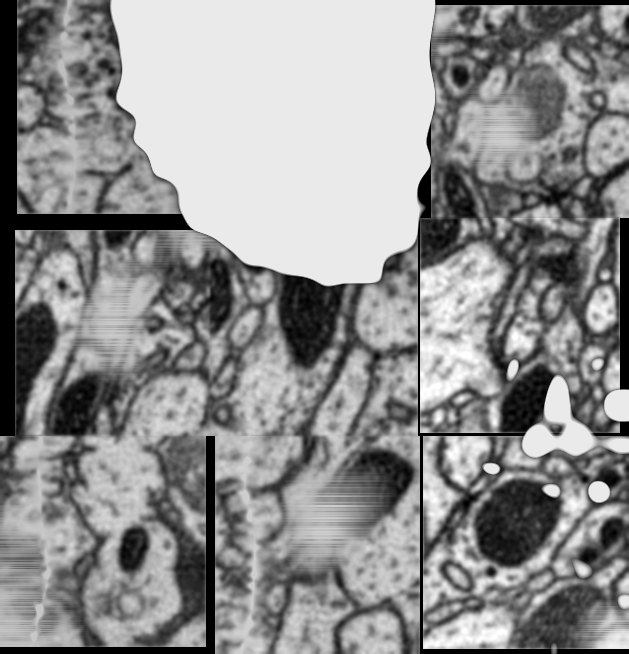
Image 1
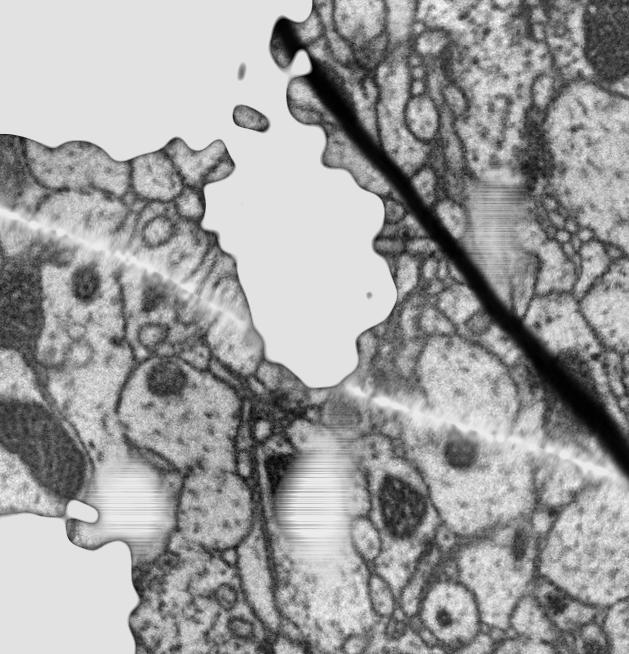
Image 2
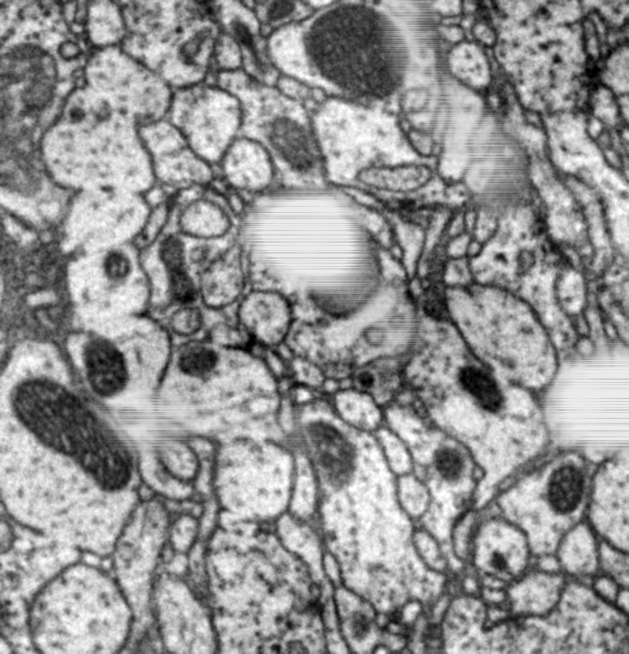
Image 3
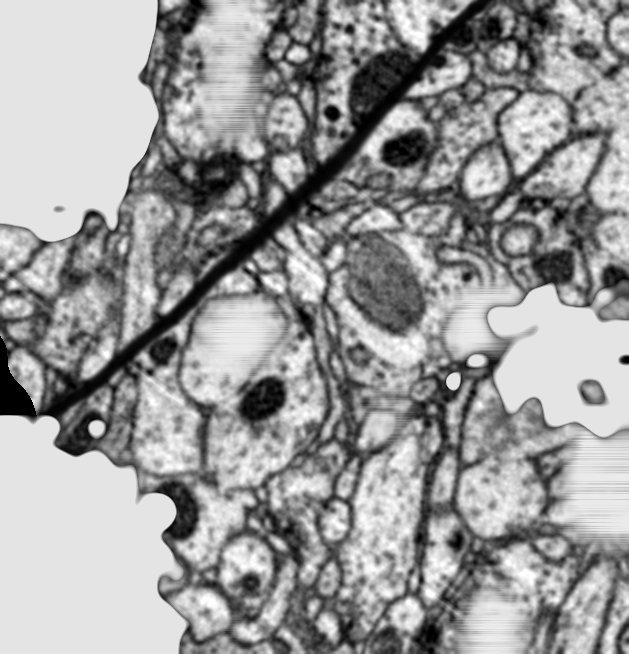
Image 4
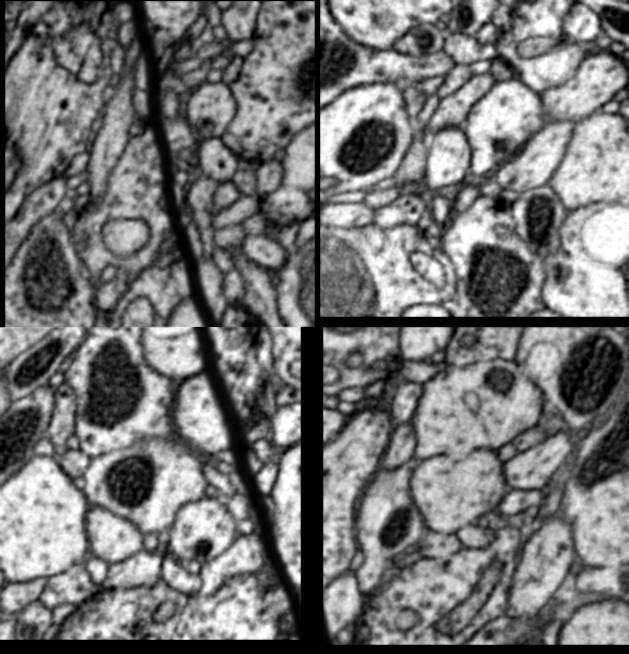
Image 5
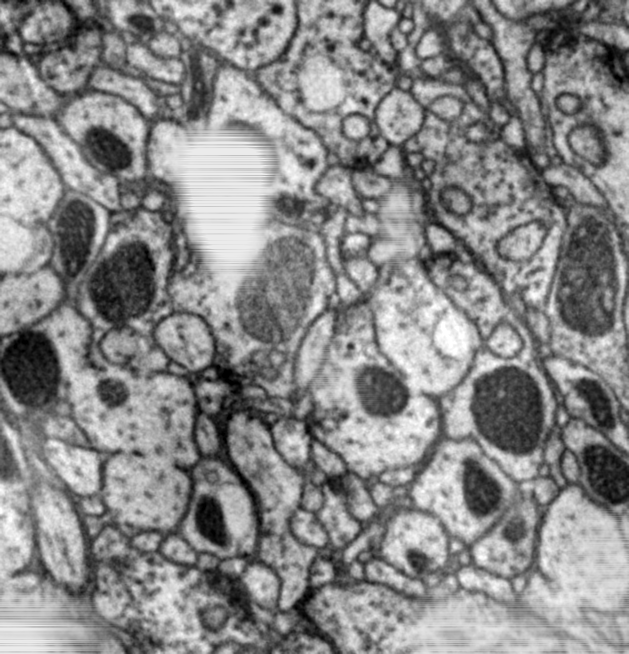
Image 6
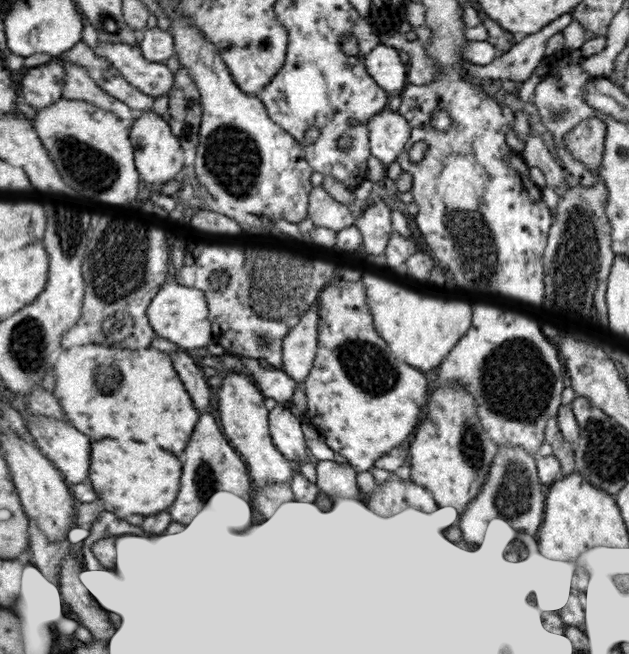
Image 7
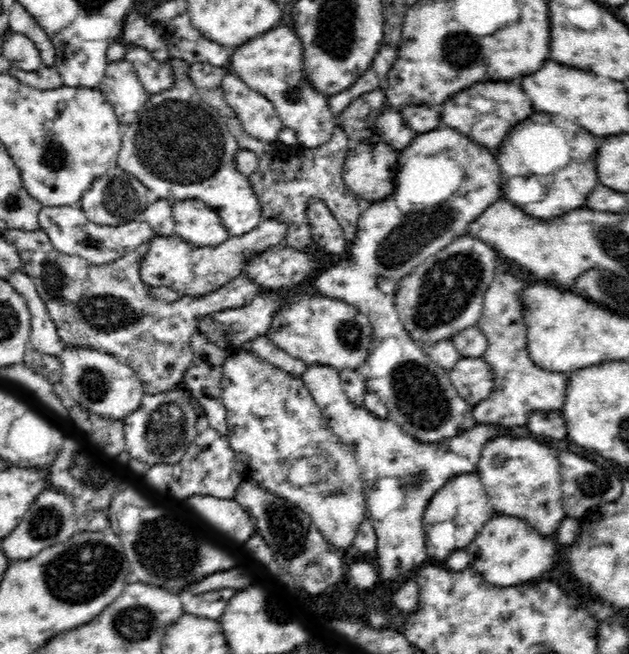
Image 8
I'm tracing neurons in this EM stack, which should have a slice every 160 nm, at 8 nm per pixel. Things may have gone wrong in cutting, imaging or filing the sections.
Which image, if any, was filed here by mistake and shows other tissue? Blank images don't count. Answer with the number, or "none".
8

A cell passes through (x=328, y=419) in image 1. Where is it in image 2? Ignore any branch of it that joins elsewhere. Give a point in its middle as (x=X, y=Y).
(x=257, y=582)

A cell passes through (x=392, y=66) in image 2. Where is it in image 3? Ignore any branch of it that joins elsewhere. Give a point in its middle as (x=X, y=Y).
(x=466, y=108)

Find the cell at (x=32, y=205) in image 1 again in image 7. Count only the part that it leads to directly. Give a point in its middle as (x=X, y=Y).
(x=95, y=151)

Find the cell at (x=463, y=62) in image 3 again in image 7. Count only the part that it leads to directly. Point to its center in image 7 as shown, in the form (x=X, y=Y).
(x=387, y=133)

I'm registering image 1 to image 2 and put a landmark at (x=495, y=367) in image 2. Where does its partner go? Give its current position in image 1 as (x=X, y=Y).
(x=153, y=379)

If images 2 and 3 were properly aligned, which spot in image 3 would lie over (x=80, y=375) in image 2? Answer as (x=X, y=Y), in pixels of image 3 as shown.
(x=122, y=367)

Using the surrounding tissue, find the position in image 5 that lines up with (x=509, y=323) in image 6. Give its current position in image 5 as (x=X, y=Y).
(x=136, y=310)

